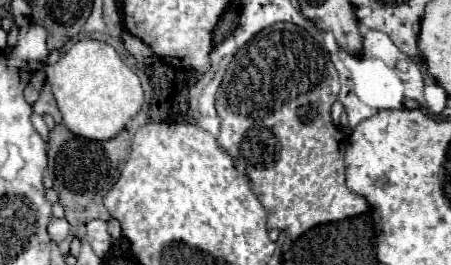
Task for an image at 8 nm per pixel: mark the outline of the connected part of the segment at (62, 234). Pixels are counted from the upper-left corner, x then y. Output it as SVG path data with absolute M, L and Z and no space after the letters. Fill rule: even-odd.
M52 218L52 220L50 220L50 224L48 224L48 232L50 232L52 240L62 242L62 240L68 236L68 232L70 232L70 224L68 224L68 220L66 220L66 218L60 218L60 220Z

